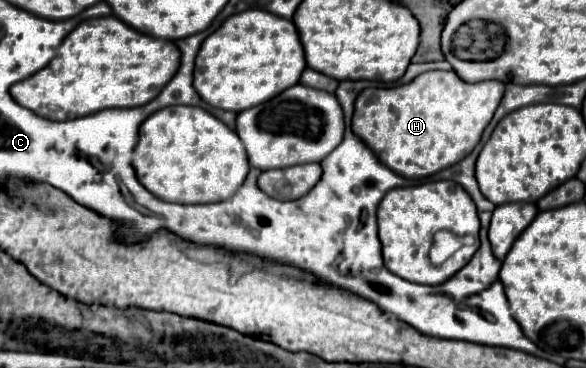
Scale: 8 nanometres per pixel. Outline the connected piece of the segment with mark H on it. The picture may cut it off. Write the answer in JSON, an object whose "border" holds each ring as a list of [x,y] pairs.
{"border":[[[426,71],[406,85],[370,87],[364,89],[356,99],[352,131],[394,173],[406,179],[424,179],[458,163],[468,153],[472,153],[496,111],[496,103],[500,103],[500,99],[504,97],[504,87],[506,85],[500,81],[466,83],[454,71]]]}

